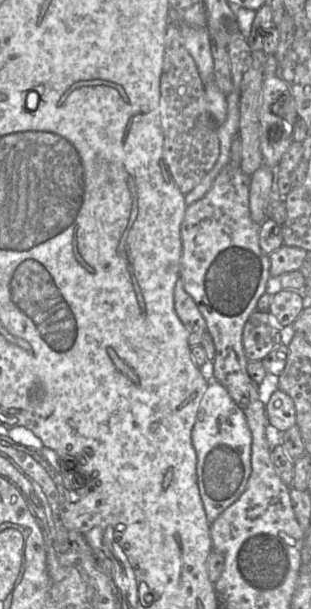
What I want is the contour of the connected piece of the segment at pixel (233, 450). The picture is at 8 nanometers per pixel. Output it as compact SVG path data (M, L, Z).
M209 382L191 438L199 493L208 522L212 523L244 493L252 470L252 435L245 414L220 383Z

